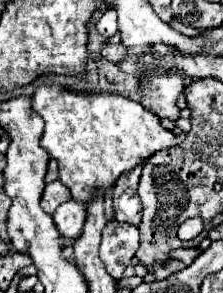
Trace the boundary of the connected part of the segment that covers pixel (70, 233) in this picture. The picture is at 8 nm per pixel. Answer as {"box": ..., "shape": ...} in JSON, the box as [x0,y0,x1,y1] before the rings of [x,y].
{"box":[53,198,85,240],"shape":[[[71,198],[55,210],[53,220],[55,220],[55,226],[61,236],[75,240],[81,234],[81,228],[85,222],[85,206],[79,204],[79,200]]]}

